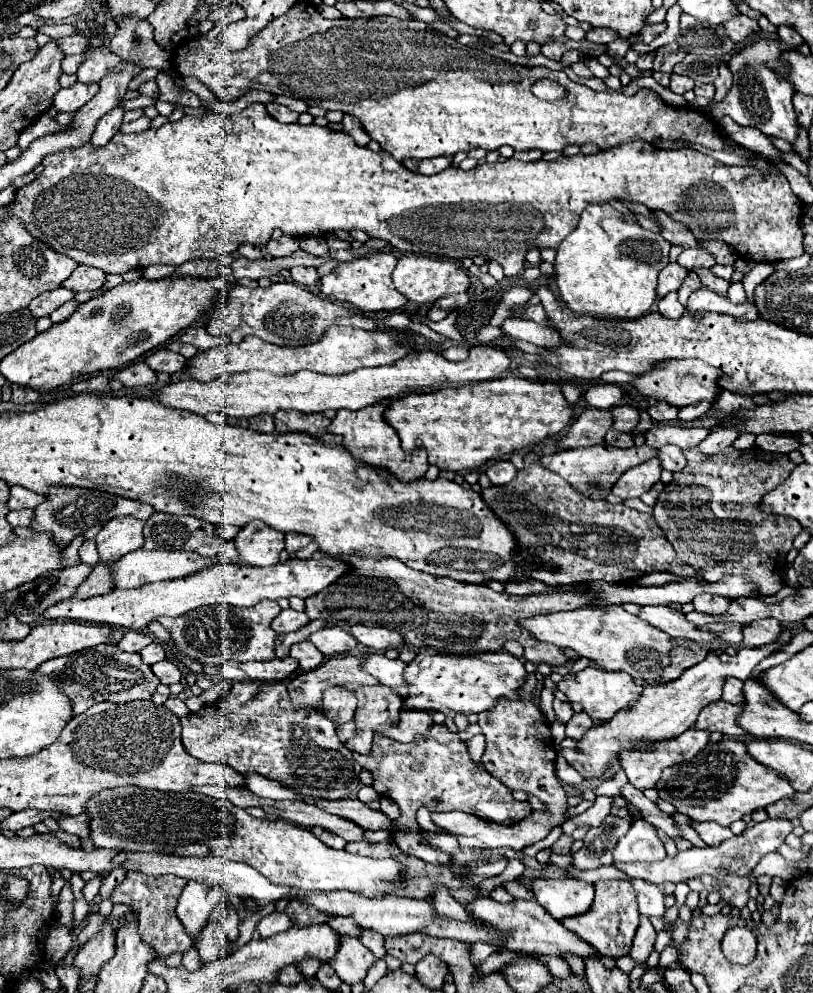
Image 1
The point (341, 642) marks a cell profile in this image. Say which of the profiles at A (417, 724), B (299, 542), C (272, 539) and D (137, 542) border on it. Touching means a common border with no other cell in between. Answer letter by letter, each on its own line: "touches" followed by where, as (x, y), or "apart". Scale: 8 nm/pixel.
A: apart
B: apart
C: apart
D: apart

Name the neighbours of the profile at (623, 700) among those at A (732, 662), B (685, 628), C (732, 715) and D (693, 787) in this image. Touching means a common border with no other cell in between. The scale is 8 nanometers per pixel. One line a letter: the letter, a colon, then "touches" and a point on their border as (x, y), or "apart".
A: touches (624, 708)
B: apart
C: apart
D: apart

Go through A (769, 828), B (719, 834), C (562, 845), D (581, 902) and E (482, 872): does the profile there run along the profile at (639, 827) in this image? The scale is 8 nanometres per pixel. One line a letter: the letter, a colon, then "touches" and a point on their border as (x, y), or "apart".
A: touches (639, 861)
B: apart
C: apart
D: apart
E: apart

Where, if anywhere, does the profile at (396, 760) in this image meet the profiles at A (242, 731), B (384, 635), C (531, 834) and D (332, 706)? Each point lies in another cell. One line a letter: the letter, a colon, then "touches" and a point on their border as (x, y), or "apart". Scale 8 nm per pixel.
A: touches (356, 761)
B: apart
C: touches (481, 818)
D: apart

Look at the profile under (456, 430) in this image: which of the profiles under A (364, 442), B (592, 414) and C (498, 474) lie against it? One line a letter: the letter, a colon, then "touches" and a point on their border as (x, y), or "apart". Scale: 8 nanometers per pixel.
A: touches (396, 432)
B: touches (567, 428)
C: touches (500, 459)

